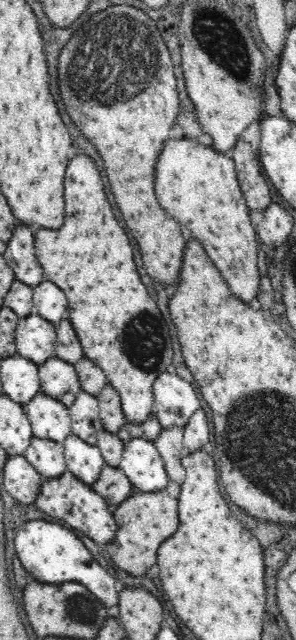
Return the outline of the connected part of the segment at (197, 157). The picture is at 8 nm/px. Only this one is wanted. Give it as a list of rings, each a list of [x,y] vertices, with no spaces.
[[[169,138],[158,156],[156,198],[160,206],[184,224],[206,251],[222,278],[240,300],[250,302],[258,294],[257,232],[252,227],[249,206],[239,185],[233,158],[213,146],[188,139]]]

